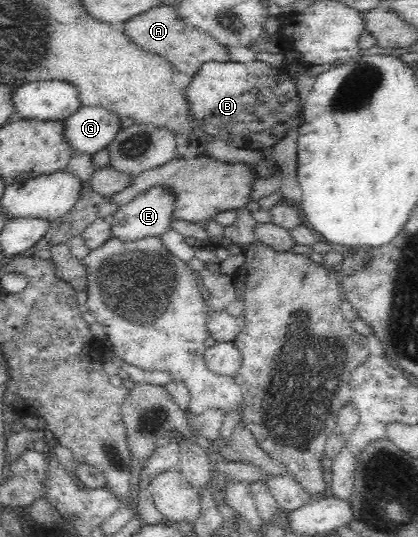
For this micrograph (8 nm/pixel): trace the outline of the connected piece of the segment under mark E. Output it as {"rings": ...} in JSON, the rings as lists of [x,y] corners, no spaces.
{"rings":[[[155,187],[139,195],[132,203],[118,207],[118,211],[109,217],[111,234],[121,242],[135,242],[149,237],[160,238],[169,230],[169,223],[173,221],[173,205],[175,196],[165,188]]]}

